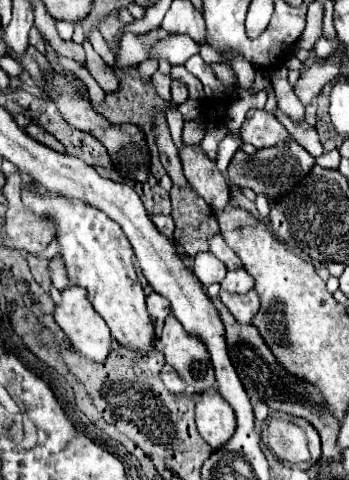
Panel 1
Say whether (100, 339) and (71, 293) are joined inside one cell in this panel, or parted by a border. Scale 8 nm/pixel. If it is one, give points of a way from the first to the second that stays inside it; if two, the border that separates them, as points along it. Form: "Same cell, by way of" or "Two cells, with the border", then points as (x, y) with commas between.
Same cell, by way of (82, 318)

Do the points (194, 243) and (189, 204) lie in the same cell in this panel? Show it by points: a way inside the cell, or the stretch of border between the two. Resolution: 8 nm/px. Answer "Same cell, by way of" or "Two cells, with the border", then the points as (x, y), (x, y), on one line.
Same cell, by way of (187, 224)

